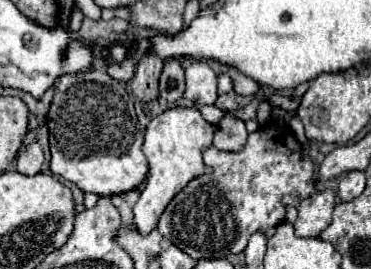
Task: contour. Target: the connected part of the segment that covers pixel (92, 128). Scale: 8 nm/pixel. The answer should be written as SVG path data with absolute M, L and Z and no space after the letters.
M90 69L84 73L60 75L46 123L50 129L50 153L52 153L50 169L52 173L64 177L66 181L72 181L84 193L96 193L96 195L108 195L108 197L126 193L130 189L136 189L148 175L148 161L142 153L144 131L138 125L134 103L130 95L126 93L124 85L112 79L106 71Z

